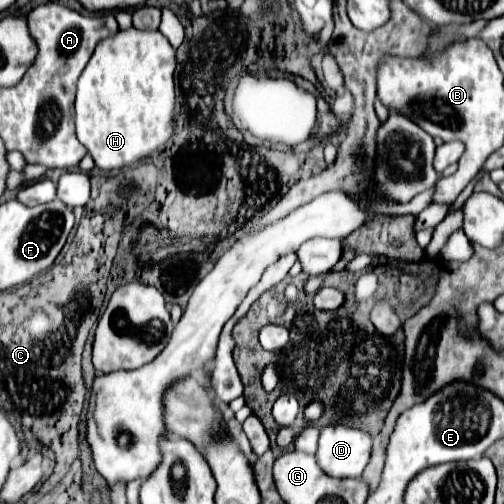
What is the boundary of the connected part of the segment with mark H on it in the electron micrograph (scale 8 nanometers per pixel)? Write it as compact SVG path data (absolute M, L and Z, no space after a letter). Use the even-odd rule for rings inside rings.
M119 30L95 48L77 84L77 138L101 170L125 168L173 136L175 50L157 30Z

